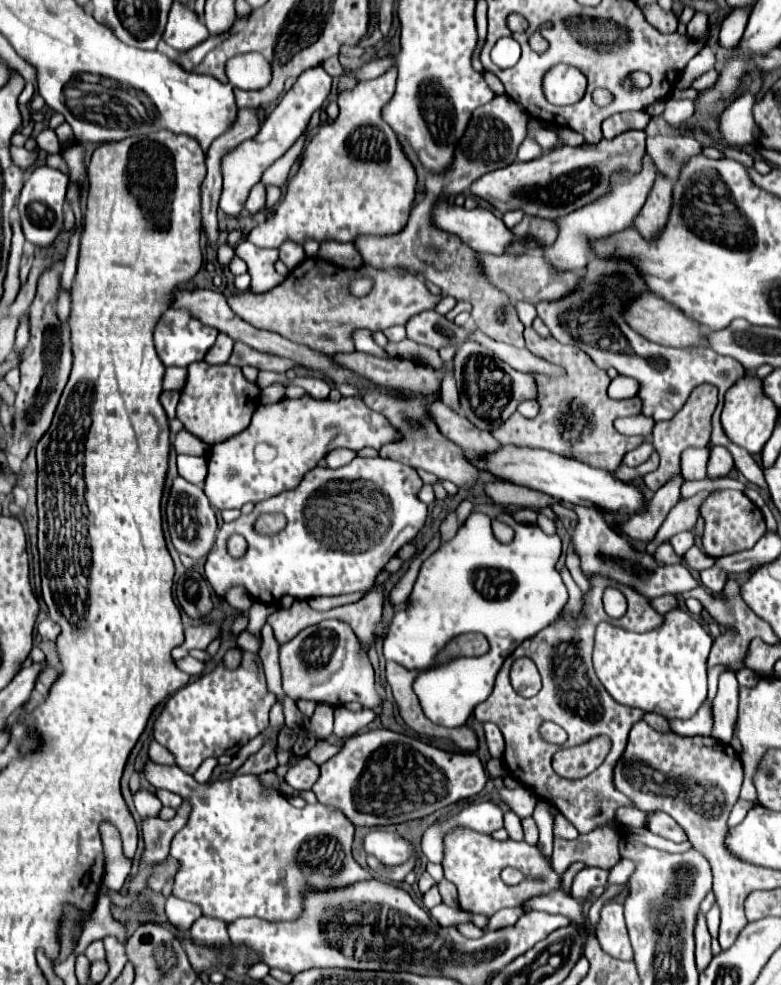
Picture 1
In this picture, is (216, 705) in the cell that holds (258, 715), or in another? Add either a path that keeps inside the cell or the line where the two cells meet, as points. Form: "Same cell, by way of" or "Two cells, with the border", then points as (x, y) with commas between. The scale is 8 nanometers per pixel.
Same cell, by way of (260, 710)

